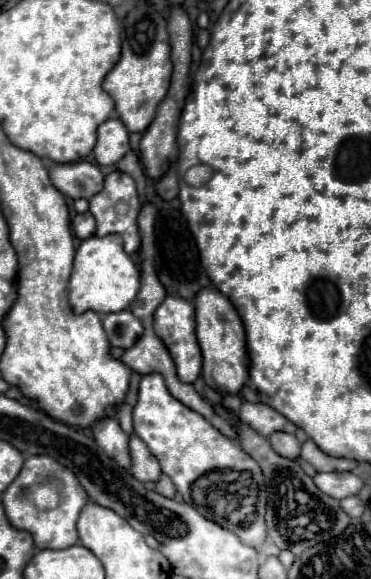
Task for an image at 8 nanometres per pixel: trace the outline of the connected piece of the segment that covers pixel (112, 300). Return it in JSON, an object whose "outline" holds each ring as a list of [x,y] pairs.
{"outline":[[[93,235],[79,245],[75,253],[71,279],[69,279],[69,305],[73,313],[85,313],[87,309],[99,315],[123,311],[135,299],[139,287],[141,287],[139,269],[133,263],[133,259],[123,251],[121,237]]]}

